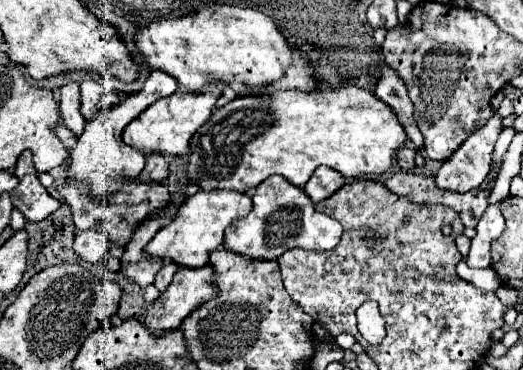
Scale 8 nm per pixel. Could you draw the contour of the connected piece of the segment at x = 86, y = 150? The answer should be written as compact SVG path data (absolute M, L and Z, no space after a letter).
M152 70L140 92L128 94L124 102L112 106L110 110L98 110L98 118L92 118L90 122L86 122L84 134L78 136L76 146L70 150L68 176L76 178L80 182L90 182L92 184L92 194L98 198L98 202L106 204L108 198L116 190L120 190L120 184L116 184L116 178L120 174L128 176L128 178L136 178L146 164L146 158L140 150L134 150L134 146L128 146L126 142L122 142L122 130L140 112L144 112L154 100L170 96L176 90L178 90L178 82L174 78L170 78L170 74L164 74L162 70Z

